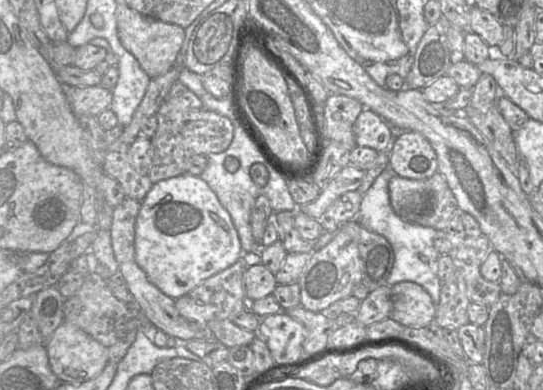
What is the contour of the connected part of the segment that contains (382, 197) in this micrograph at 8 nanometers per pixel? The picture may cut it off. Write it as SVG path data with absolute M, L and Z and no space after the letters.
M390 167L385 169L364 193L360 210L355 219L369 231L382 235L390 243L394 252L394 264L387 278L386 285L392 287L403 281L411 281L422 286L431 296L437 307L440 299L441 282L437 275L439 252L433 245L434 228L421 226L413 221L402 219L393 210L388 185L395 175Z

